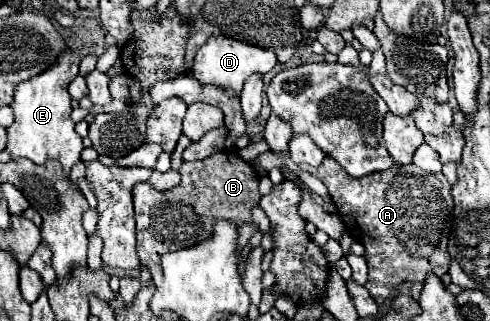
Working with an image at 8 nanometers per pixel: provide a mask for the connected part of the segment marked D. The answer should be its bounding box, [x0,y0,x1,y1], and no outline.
[191,35,277,93]

